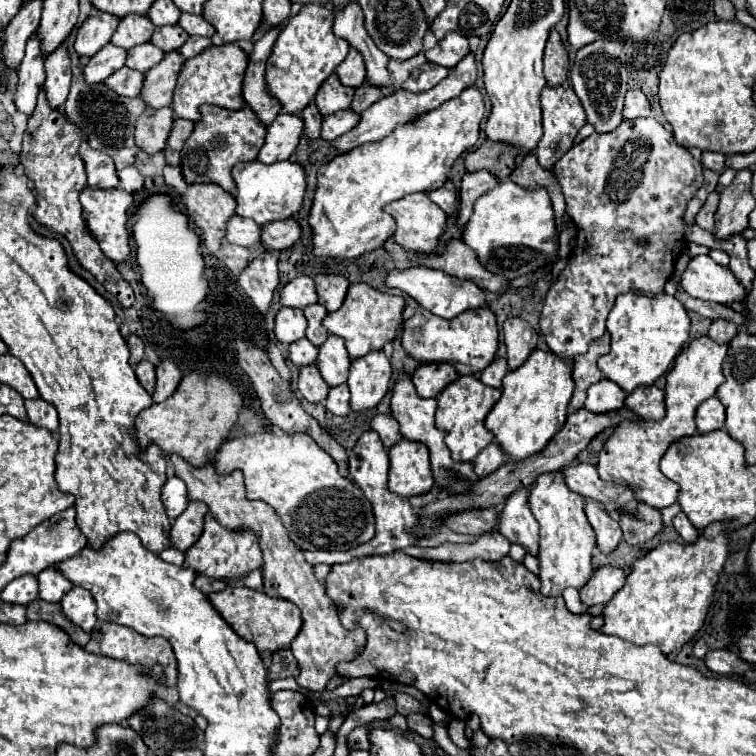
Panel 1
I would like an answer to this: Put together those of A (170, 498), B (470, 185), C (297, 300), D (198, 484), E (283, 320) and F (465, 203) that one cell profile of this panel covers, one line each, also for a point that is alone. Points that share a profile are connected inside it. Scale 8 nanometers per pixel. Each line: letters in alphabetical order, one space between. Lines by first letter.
A
B F
C
D
E

